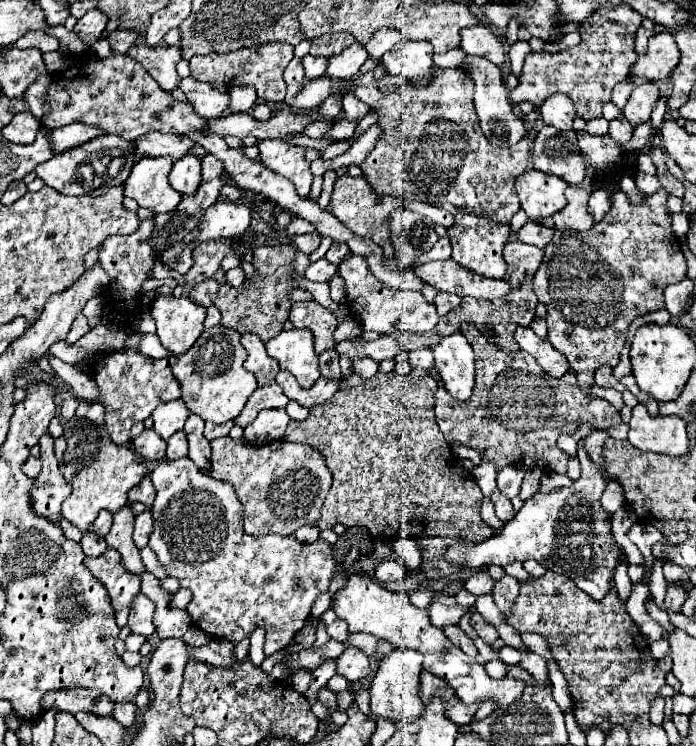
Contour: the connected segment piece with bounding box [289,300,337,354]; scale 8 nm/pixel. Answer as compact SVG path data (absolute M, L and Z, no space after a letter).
M315 300L293 302L289 320L295 328L307 328L315 336L315 352L323 354L325 350L335 348L333 332L337 328L337 318L331 310L323 308Z

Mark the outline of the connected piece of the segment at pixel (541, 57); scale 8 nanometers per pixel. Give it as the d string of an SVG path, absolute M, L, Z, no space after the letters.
M617 6L615 10L599 10L599 14L593 14L579 28L581 44L555 54L531 52L525 58L525 66L519 76L519 86L511 92L513 104L529 100L535 108L539 108L551 94L561 92L573 100L579 118L601 118L601 108L605 102L611 102L615 84L627 80L637 60L635 32L641 26L641 20L643 18L639 18L639 14L635 14L635 10L631 10L629 6Z

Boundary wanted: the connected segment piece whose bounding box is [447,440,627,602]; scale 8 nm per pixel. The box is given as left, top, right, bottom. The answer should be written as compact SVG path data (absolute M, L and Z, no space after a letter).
M579 440L579 462L581 476L571 486L557 488L549 494L535 492L529 500L525 500L519 514L505 524L501 534L495 534L481 544L455 540L447 550L447 560L463 564L465 570L477 570L489 564L505 566L513 560L537 560L547 570L567 574L579 590L589 594L595 602L601 602L613 590L615 568L619 564L627 564L627 556L613 538L611 514L607 514L599 504L609 478L593 464L583 448L583 440Z

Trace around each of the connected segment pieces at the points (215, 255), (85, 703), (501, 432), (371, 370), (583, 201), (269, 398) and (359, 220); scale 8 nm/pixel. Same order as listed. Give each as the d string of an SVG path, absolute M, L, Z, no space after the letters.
M221 238L219 242L205 242L195 250L195 266L187 272L185 280L189 286L197 286L203 280L213 278L217 268L221 266L221 260L225 254L231 254L233 240Z
M75 688L75 690L53 690L47 698L43 698L43 708L45 710L63 710L69 714L91 712L97 716L113 718L115 704L99 690Z
M461 322L459 330L463 332L463 336L467 336L475 352L475 390L467 402L455 402L447 390L440 387L435 394L435 418L447 440L457 440L459 444L479 450L481 460L495 462L497 470L509 464L515 464L515 466L519 464L519 466L541 468L545 472L565 474L569 456L557 448L557 438L565 424L591 422L597 428L611 428L621 422L619 410L611 406L607 400L583 398L583 392L579 390L579 384L575 382L571 372L567 372L559 380L547 378L547 374L543 374L539 364L523 350L519 350L519 354L503 354L503 350L499 350L497 346L491 346L491 342L487 342L487 338L483 338L483 334L469 322Z
M355 358L351 362L351 372L357 374L357 376L371 378L371 376L377 374L377 362L371 360L371 358Z
M569 186L565 192L567 206L553 216L557 230L589 230L593 226L591 216L587 214L589 192L579 186Z
M279 384L259 386L251 394L245 410L239 414L239 418L235 418L235 424L241 426L241 428L245 428L245 426L249 426L257 418L257 414L261 410L265 410L265 408L285 408L287 402L289 402L289 398L283 394L283 390L281 390Z
M349 174L337 178L333 194L331 194L331 206L329 206L329 210L335 214L335 218L339 218L353 234L363 236L363 238L371 238L377 246L381 246L386 258L394 256L394 248L390 241L389 230L385 228L385 220L391 212L397 212L397 210L403 210L403 208L405 206L399 204L399 200L395 200L391 196L375 194L375 190L371 188L371 184L367 182L365 176L353 178Z

